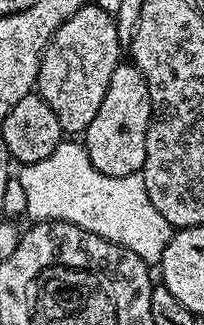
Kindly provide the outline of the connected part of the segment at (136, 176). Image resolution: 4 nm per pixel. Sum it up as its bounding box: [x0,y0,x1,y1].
[17,140,173,266]

